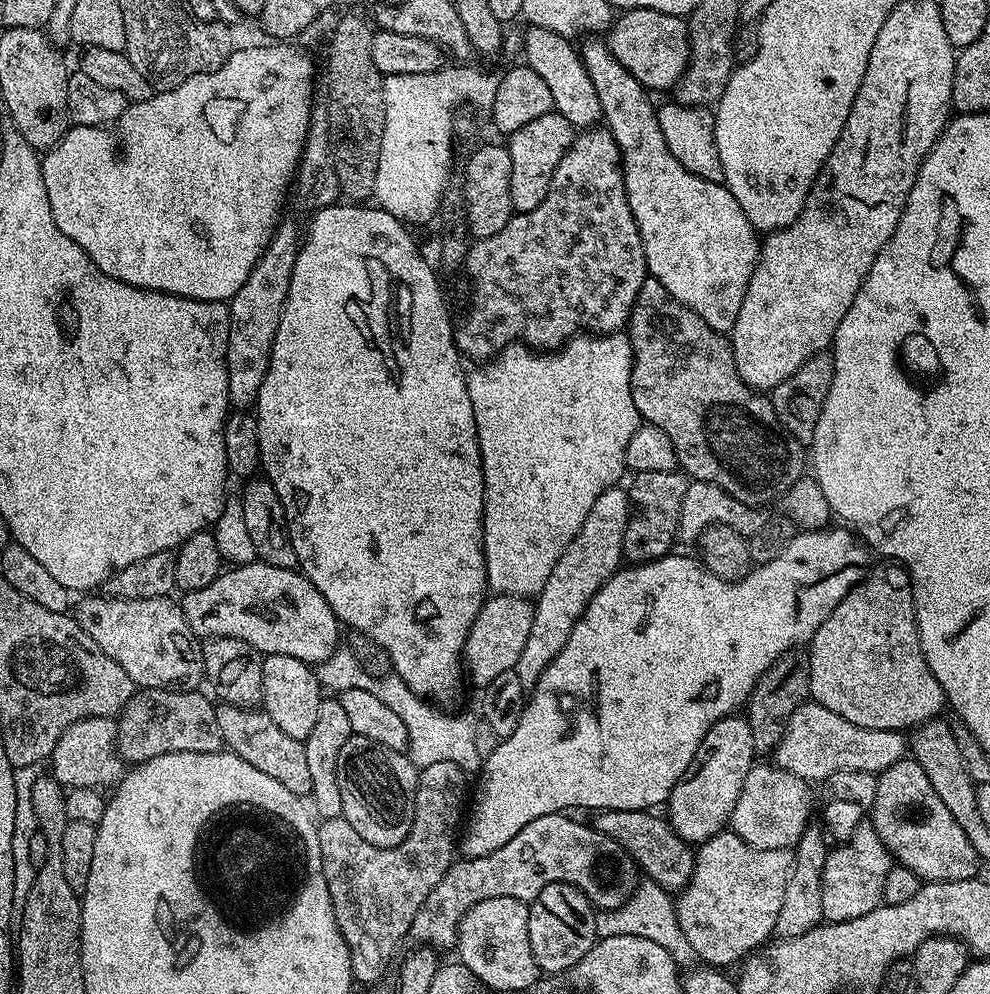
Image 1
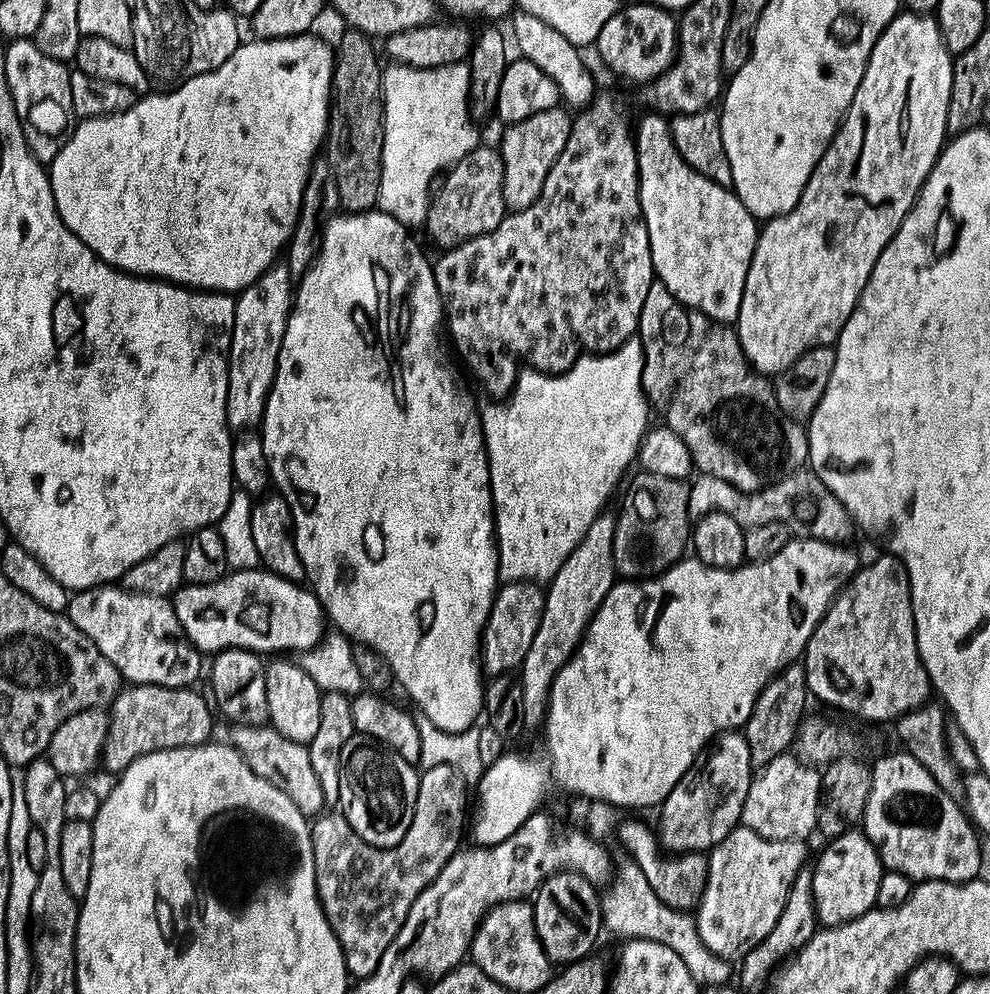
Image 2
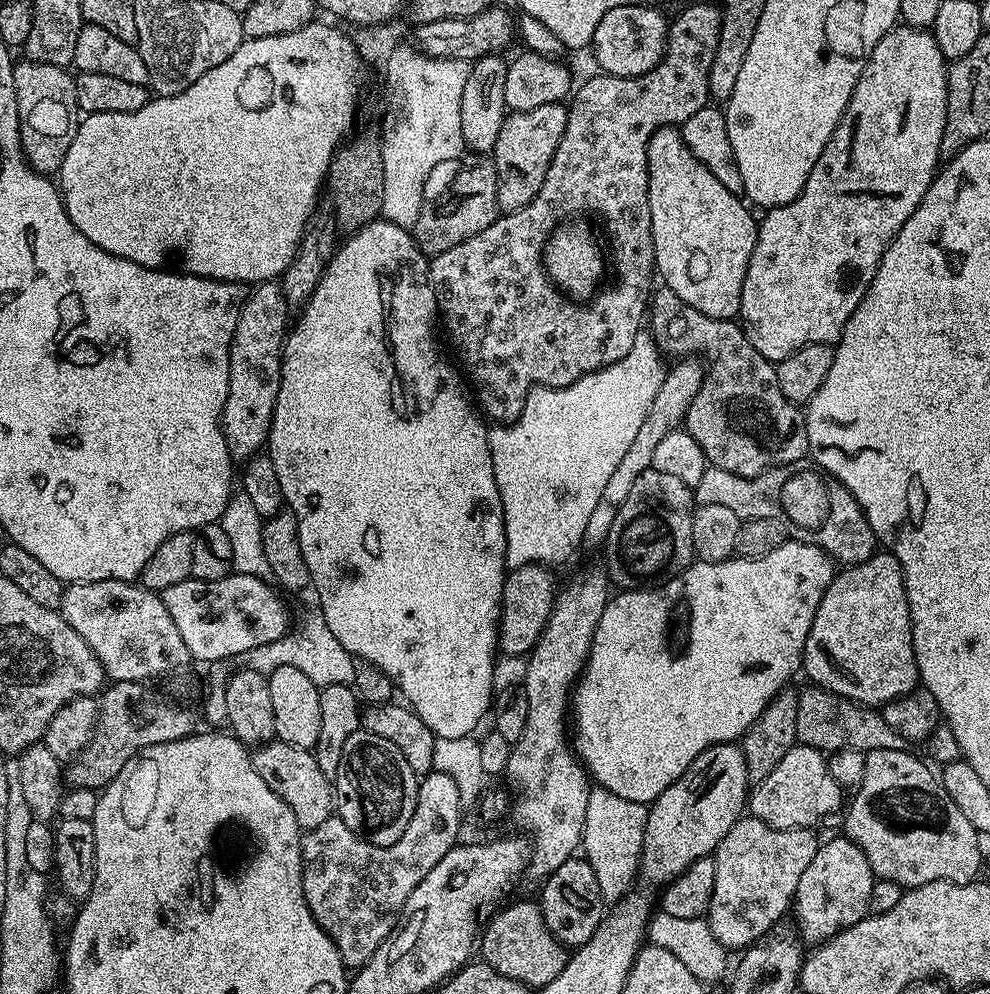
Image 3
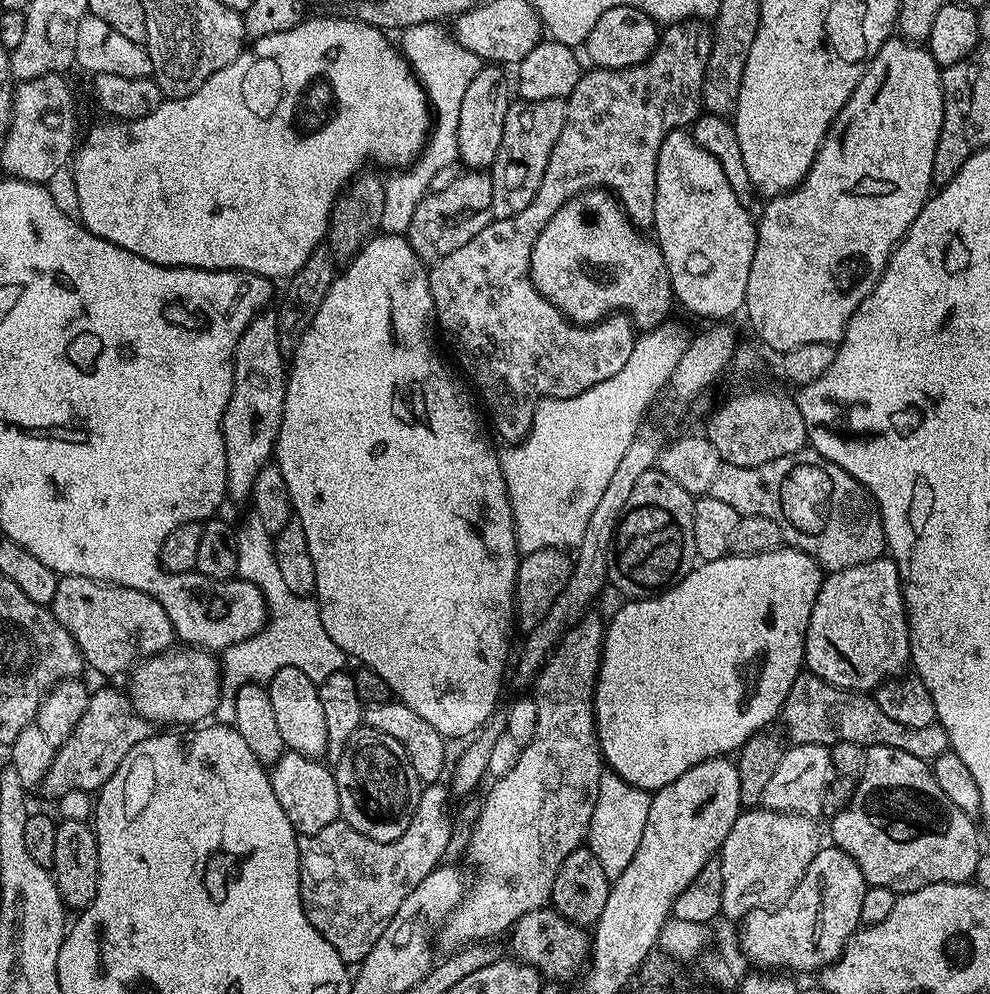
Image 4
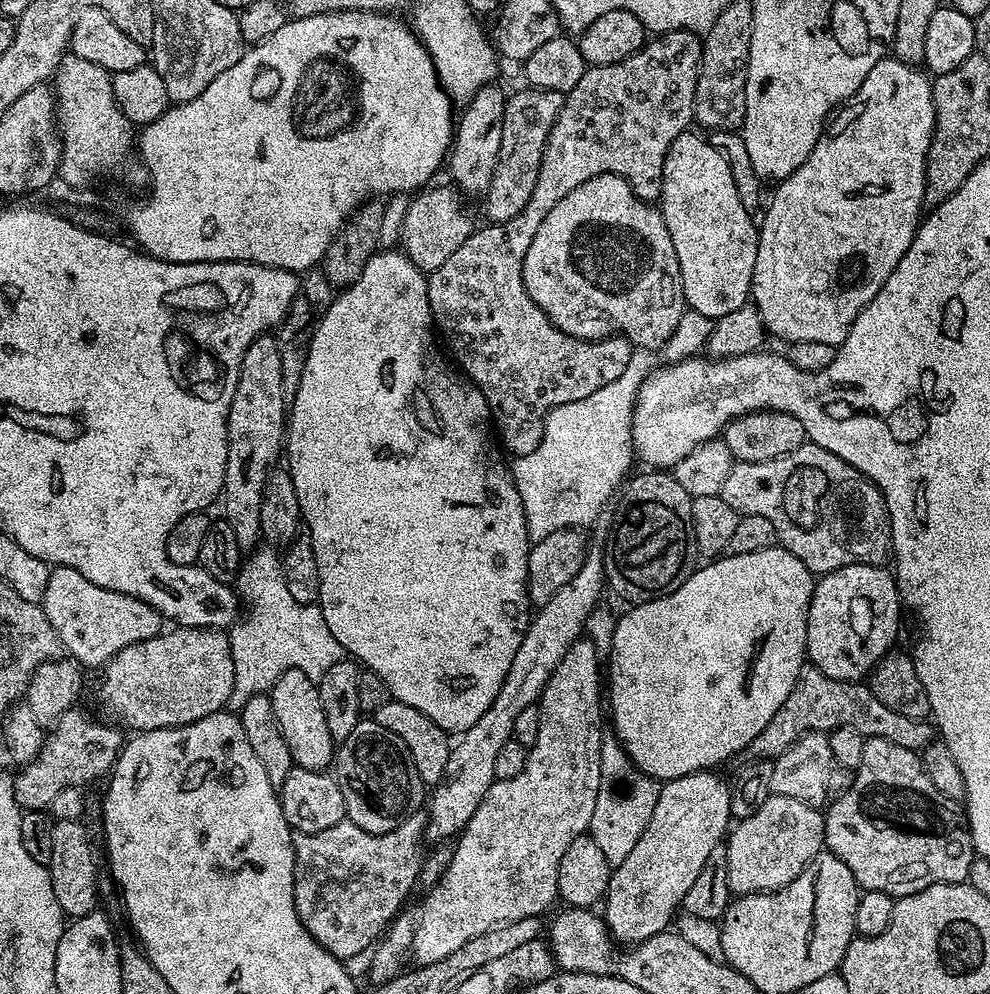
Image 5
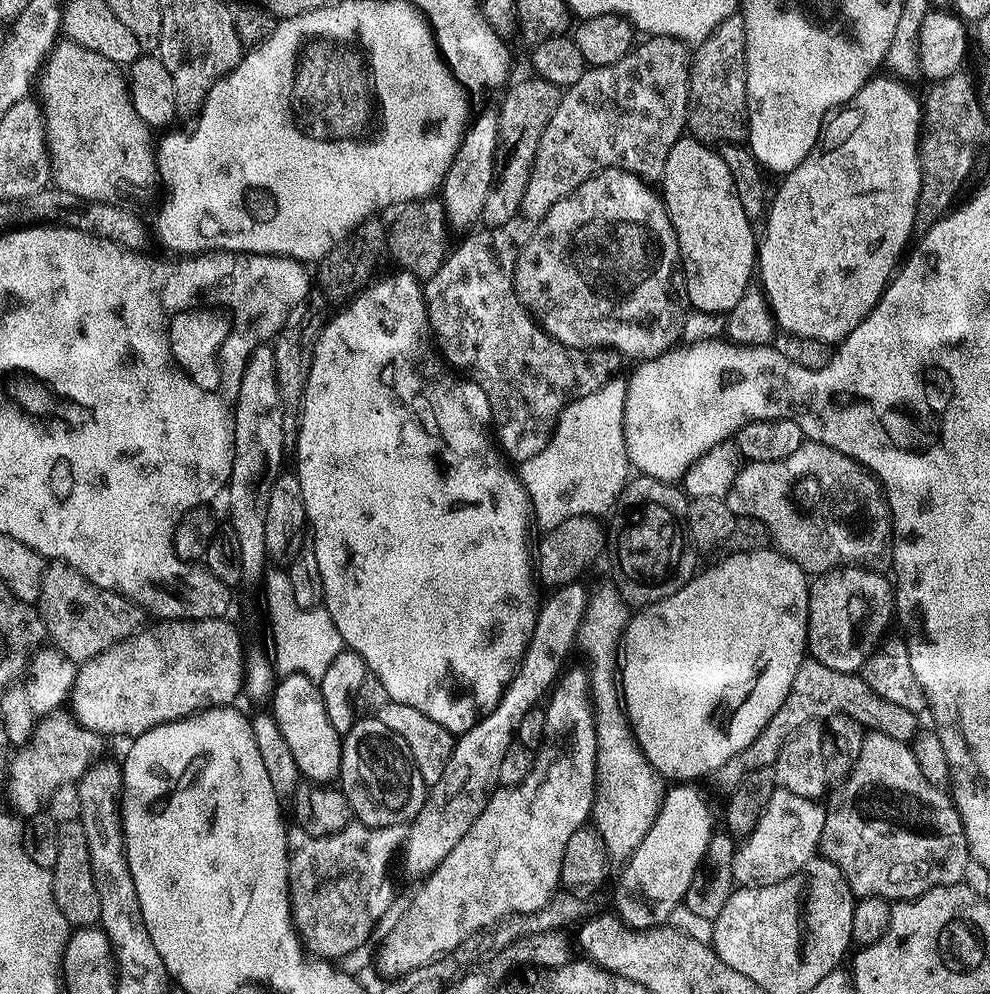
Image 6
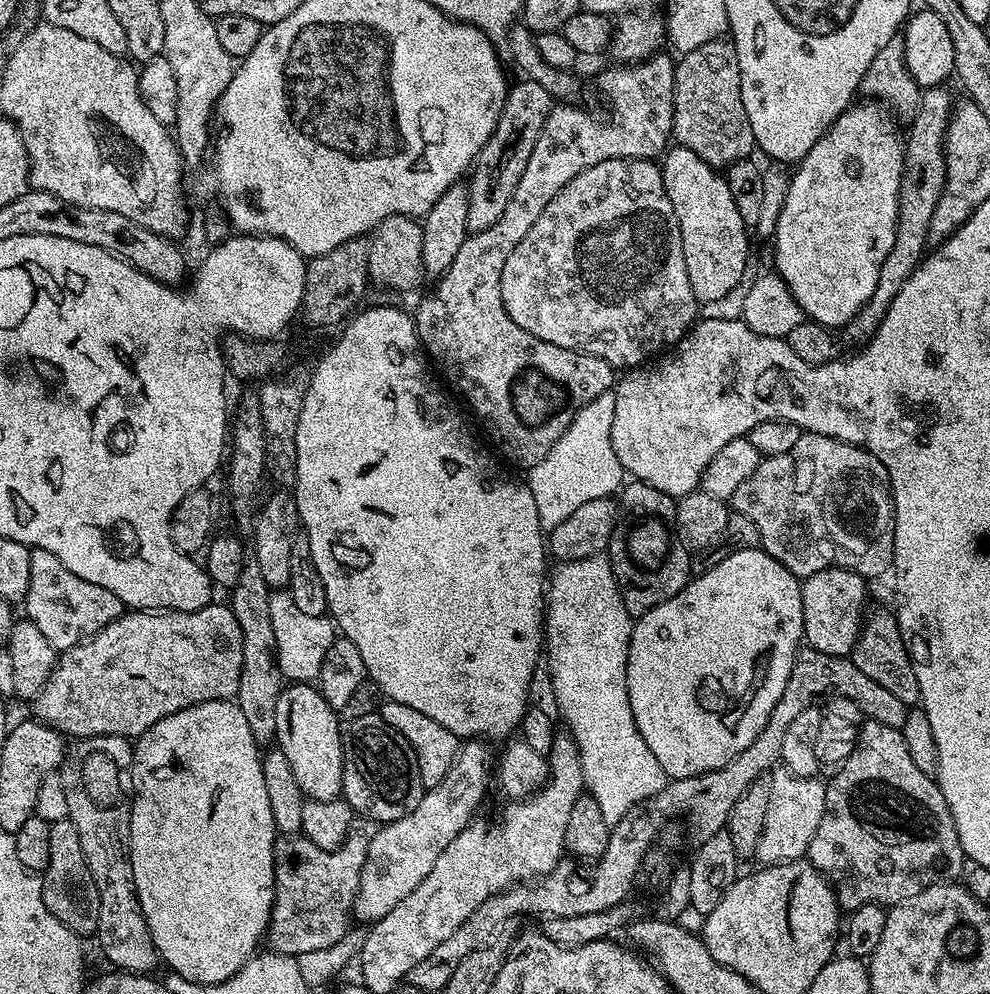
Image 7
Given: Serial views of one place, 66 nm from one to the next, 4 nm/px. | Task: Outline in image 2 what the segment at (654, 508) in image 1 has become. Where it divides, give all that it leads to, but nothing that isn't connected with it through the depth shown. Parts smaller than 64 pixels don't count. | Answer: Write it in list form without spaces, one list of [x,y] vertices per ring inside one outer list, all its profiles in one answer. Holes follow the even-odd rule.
[[[643,470],[637,473],[624,496],[614,530],[614,566],[626,580],[659,576],[681,560],[690,544],[689,485],[682,480],[662,478],[662,474]]]

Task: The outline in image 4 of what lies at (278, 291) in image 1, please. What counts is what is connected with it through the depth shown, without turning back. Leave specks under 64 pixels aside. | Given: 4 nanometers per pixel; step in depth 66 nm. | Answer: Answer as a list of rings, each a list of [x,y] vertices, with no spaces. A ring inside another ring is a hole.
[[[257,314],[238,338],[234,354],[232,393],[220,425],[226,446],[227,499],[247,501],[254,478],[273,459],[276,439],[284,417],[284,395],[288,378],[286,353],[279,348],[279,330],[275,315]]]

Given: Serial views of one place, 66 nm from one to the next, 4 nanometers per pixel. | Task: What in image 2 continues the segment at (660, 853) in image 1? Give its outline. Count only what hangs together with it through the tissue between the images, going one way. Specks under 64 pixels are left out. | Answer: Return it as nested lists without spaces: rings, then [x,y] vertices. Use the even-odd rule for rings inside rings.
[[[621,819],[615,833],[615,839],[620,839],[620,844],[625,848],[627,855],[635,860],[637,866],[642,870],[642,874],[646,874],[646,882],[650,882],[650,890],[654,890],[654,894],[658,894],[658,898],[662,898],[662,902],[666,902],[666,906],[670,906],[679,912],[691,913],[699,904],[702,898],[702,890],[706,890],[706,878],[708,877],[708,858],[702,852],[682,852],[679,854],[663,854],[659,856],[656,853],[658,849],[658,836],[648,824],[643,824],[640,820]]]

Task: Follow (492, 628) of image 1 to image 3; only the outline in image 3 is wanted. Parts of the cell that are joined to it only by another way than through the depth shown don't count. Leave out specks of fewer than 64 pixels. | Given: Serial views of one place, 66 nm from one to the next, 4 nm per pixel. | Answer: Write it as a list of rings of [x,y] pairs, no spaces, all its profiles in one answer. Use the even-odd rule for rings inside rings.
[[[527,564],[511,569],[504,577],[504,589],[500,599],[500,639],[498,648],[508,656],[527,657],[540,641],[546,622],[556,603],[558,583],[551,567],[542,564]]]

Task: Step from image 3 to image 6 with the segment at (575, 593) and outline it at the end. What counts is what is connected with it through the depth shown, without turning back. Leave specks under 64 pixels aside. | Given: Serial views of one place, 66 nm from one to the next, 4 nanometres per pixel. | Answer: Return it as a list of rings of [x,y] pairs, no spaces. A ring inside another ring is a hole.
[[[580,669],[561,675],[547,697],[546,707],[544,708],[544,740],[539,746],[539,751],[535,753],[532,768],[528,771],[528,777],[520,784],[497,787],[492,795],[488,797],[482,814],[478,814],[478,819],[474,822],[474,826],[470,826],[470,830],[466,830],[466,834],[458,842],[458,846],[454,846],[454,850],[450,850],[450,854],[446,854],[446,858],[442,858],[440,865],[433,872],[428,873],[426,879],[421,883],[425,884],[413,894],[412,901],[408,904],[408,909],[397,918],[396,925],[385,934],[384,941],[381,942],[380,949],[376,952],[377,970],[384,975],[384,978],[404,976],[410,970],[414,970],[423,964],[429,964],[437,956],[442,956],[444,953],[454,950],[462,941],[483,933],[480,931],[487,924],[489,926],[495,925],[509,914],[527,914],[536,912],[539,908],[545,908],[548,901],[556,895],[561,887],[560,871],[562,870],[562,858],[566,854],[566,842],[570,842],[570,834],[574,834],[574,830],[583,827],[589,821],[592,814],[592,804],[595,800],[596,722],[592,714],[587,673]]]

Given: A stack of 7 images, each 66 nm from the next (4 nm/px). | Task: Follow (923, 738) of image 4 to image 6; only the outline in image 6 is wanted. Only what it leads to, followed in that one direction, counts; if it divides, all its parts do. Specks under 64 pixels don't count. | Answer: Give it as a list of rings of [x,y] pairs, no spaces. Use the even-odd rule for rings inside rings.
[[[806,658],[802,666],[798,666],[798,675],[794,677],[794,686],[790,686],[790,694],[786,694],[786,702],[778,706],[778,714],[766,722],[762,734],[746,746],[726,766],[722,766],[714,773],[714,781],[724,794],[730,794],[738,785],[743,784],[748,779],[748,773],[761,768],[772,768],[776,763],[778,754],[798,726],[809,722],[824,722],[837,713],[850,716],[857,720],[859,724],[868,732],[881,732],[890,734],[890,738],[898,738],[905,742],[911,741],[918,731],[917,713],[906,710],[903,706],[898,706],[894,702],[886,702],[886,698],[878,698],[870,686],[861,676],[854,672],[843,672],[842,670],[830,670],[830,666],[822,666],[822,662]]]

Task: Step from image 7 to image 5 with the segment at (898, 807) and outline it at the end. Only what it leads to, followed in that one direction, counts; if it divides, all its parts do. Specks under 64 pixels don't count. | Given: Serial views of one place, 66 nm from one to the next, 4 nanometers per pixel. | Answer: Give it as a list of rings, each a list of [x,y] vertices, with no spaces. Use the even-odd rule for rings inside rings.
[[[877,736],[867,737],[862,762],[853,776],[856,777],[852,785],[836,801],[833,799],[824,812],[824,848],[850,868],[850,874],[863,891],[885,892],[899,898],[926,890],[926,886],[967,881],[974,859],[972,836],[961,813],[960,816],[956,813],[957,805],[934,790],[934,782],[930,782],[917,753],[894,746],[894,742],[886,742]]]

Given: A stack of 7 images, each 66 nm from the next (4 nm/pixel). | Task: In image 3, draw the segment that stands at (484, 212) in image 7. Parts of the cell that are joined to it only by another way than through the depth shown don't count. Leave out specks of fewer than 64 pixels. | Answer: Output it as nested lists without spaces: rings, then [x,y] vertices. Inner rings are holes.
[[[563,103],[538,106],[535,110],[509,112],[504,117],[494,149],[501,213],[517,212],[534,202],[534,194],[538,194],[538,190],[542,190],[542,182],[546,182],[546,170],[550,170],[554,150],[558,150],[558,142],[562,142],[567,117],[568,109]]]

